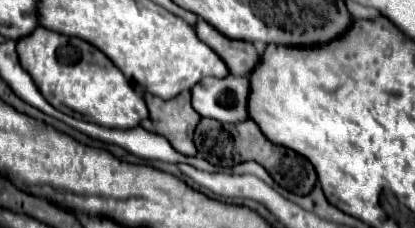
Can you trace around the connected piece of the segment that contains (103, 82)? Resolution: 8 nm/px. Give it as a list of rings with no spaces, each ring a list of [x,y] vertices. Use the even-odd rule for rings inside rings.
[[[39,26],[29,38],[17,40],[17,54],[21,54],[21,64],[33,76],[47,102],[73,118],[121,130],[135,128],[141,120],[149,118],[143,94],[135,90],[135,86],[101,50],[81,38]]]

